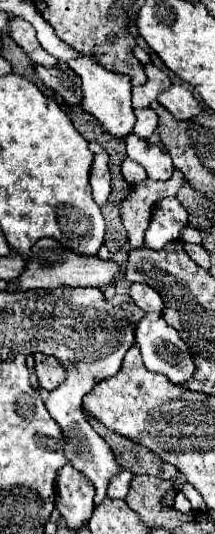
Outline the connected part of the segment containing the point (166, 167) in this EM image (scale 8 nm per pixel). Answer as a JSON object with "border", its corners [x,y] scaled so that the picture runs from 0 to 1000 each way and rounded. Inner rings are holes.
{"border":[[[619,245],[581,257],[581,268],[591,268],[591,290],[619,301],[665,309],[693,335],[758,339],[758,335],[795,331],[814,316],[805,301],[786,294],[786,287],[758,283],[740,272],[712,272],[712,268],[637,257]]]}

